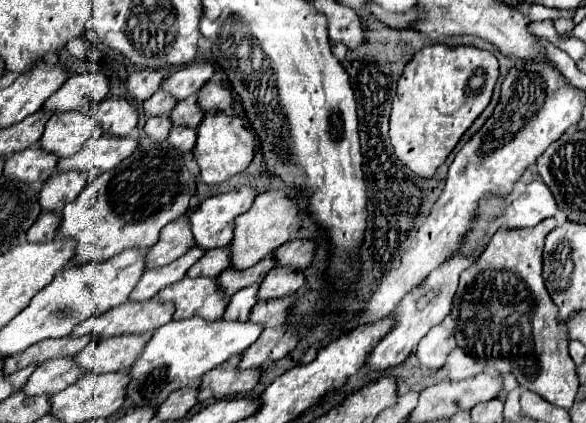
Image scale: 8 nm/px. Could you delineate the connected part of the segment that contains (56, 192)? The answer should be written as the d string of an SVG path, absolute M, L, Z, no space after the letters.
M62 172L52 174L38 192L38 204L44 212L62 212L66 202L76 200L76 196L86 186L86 174L84 172Z

